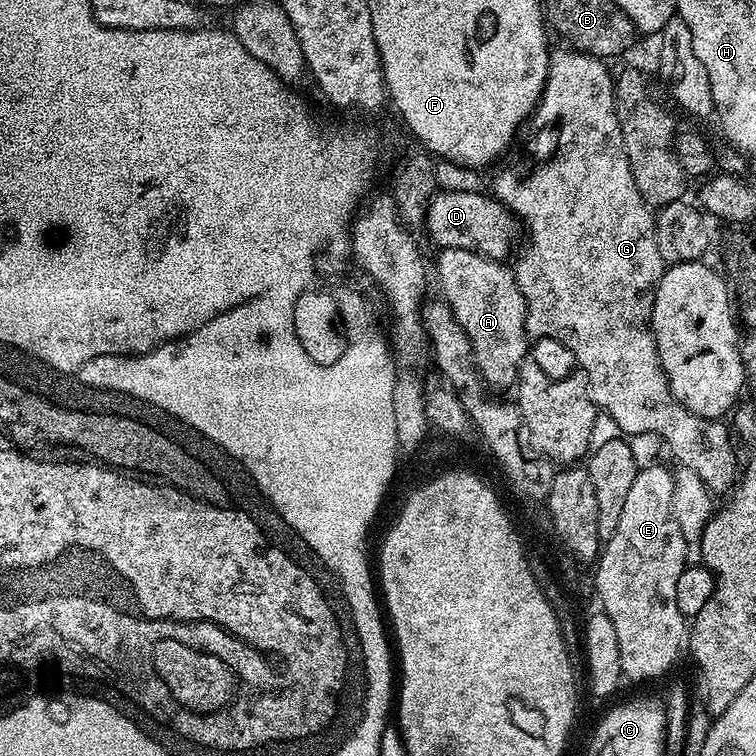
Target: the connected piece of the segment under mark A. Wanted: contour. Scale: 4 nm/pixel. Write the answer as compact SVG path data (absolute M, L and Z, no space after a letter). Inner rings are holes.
M457 248L439 249L440 257L436 260L436 276L440 279L442 299L450 306L458 326L466 334L466 338L472 347L472 363L489 389L511 389L517 383L520 366L529 355L528 344L530 337L524 331L526 322L526 302L522 298L522 290L518 290L515 271L507 263L499 260L491 260L489 256L483 256L470 250L458 250Z

